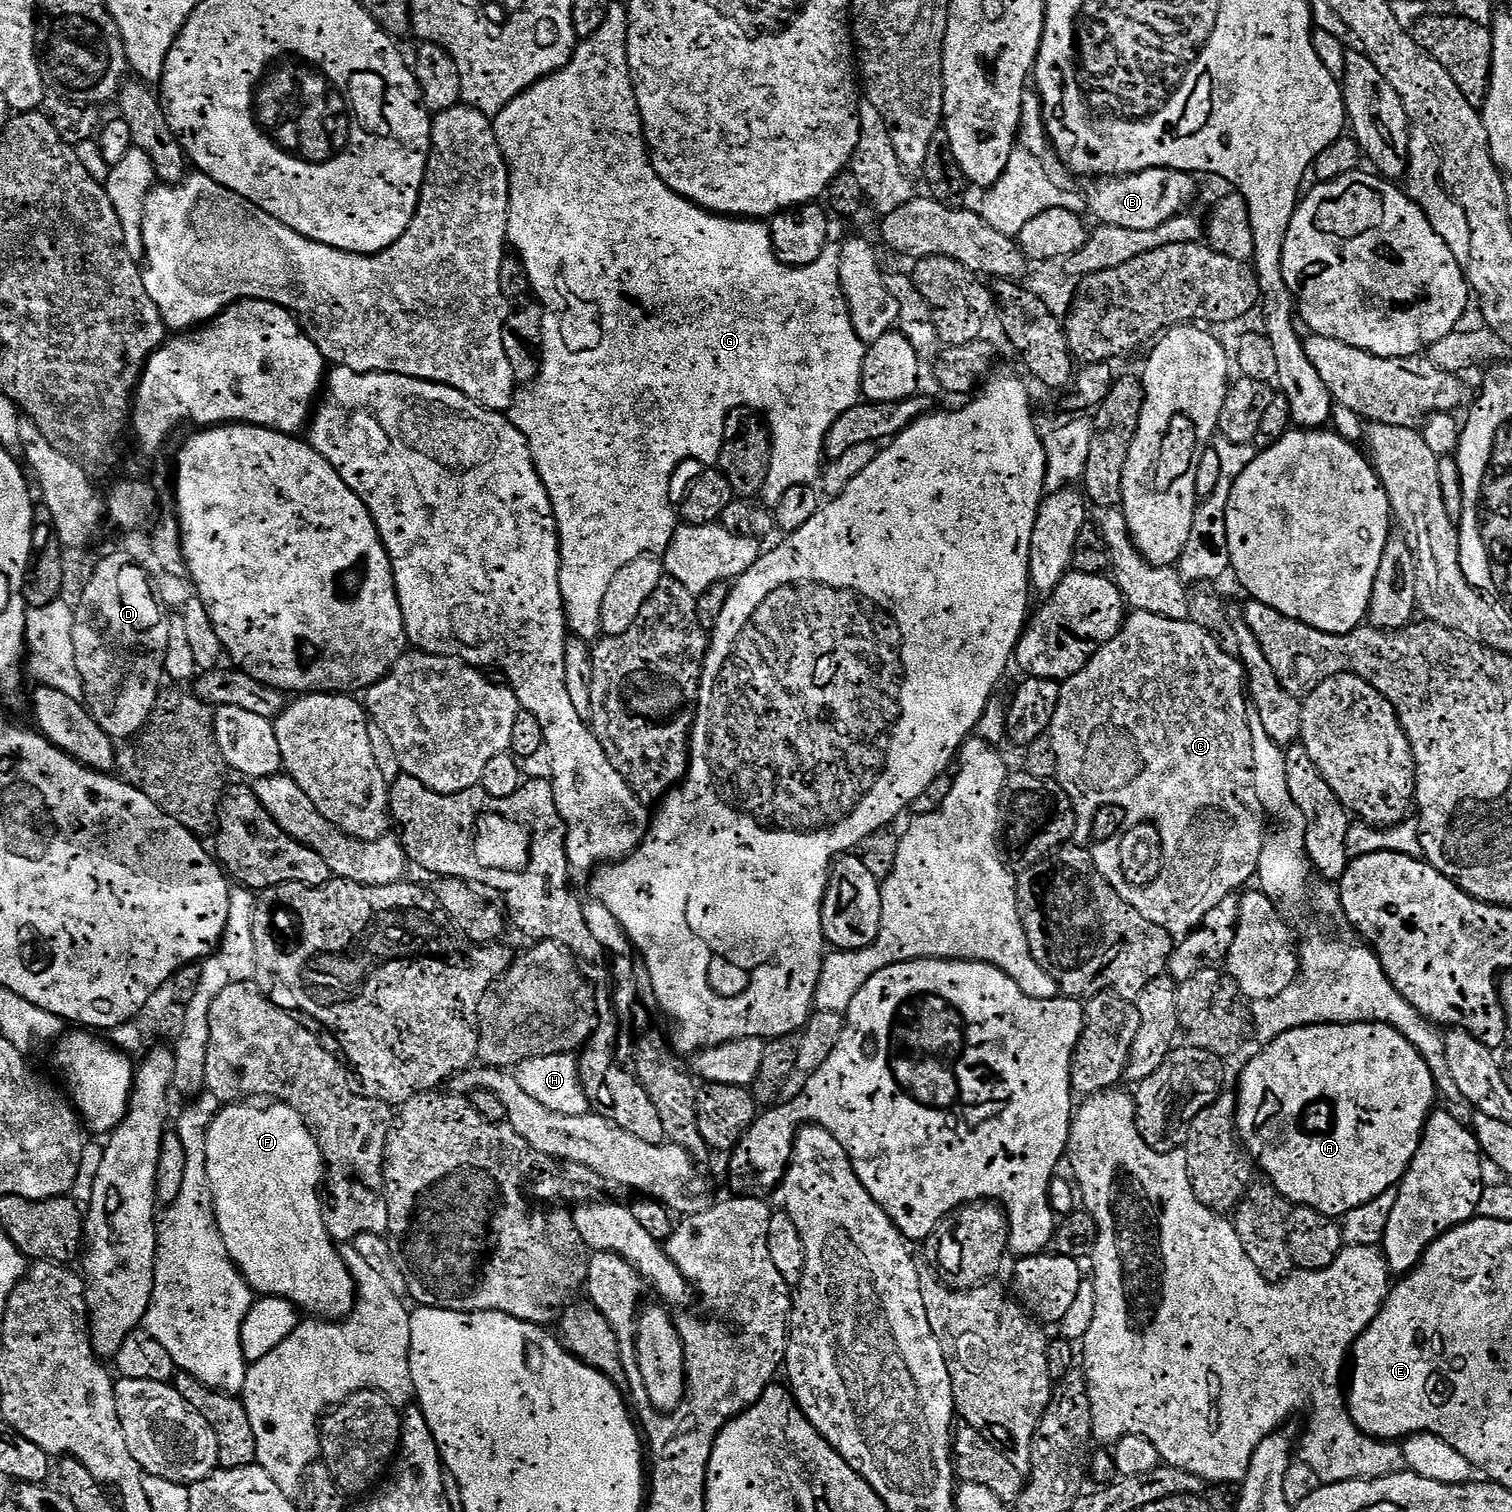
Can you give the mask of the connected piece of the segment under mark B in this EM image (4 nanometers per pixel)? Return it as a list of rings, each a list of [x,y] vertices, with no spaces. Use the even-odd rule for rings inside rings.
[[[1155,168],[1133,176],[1096,178],[1086,189],[1088,212],[1096,215],[1101,225],[1112,224],[1126,230],[1154,230],[1187,209],[1184,207],[1196,196],[1196,180],[1193,173],[1173,168]]]

